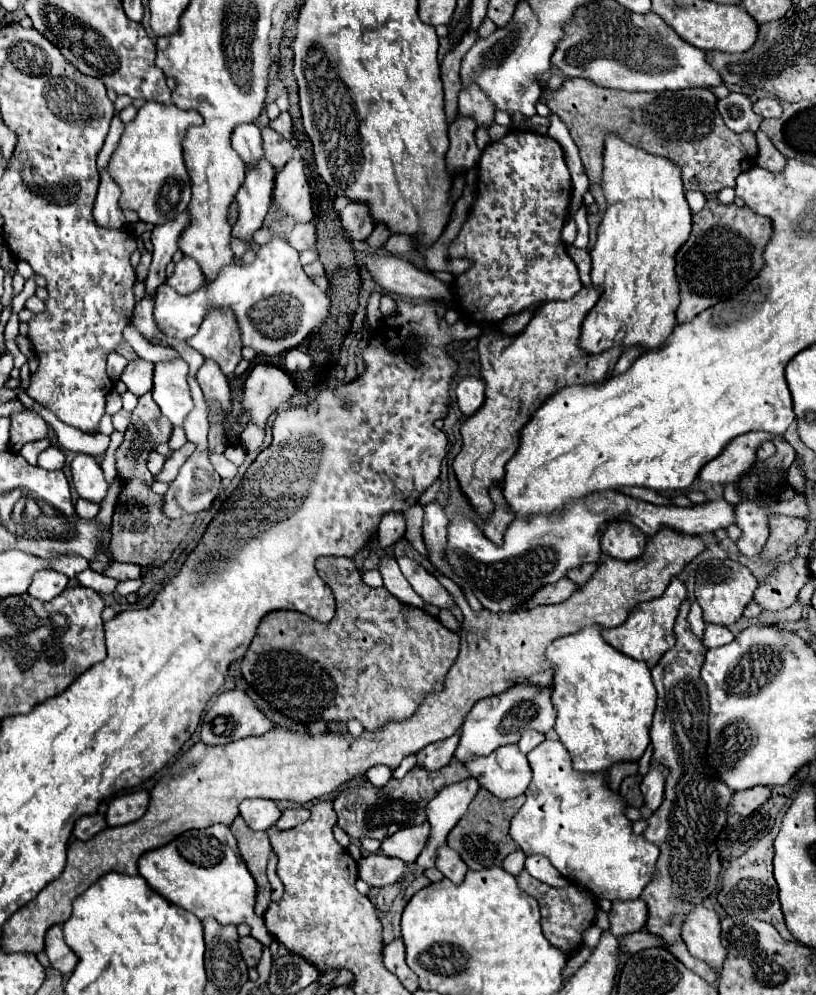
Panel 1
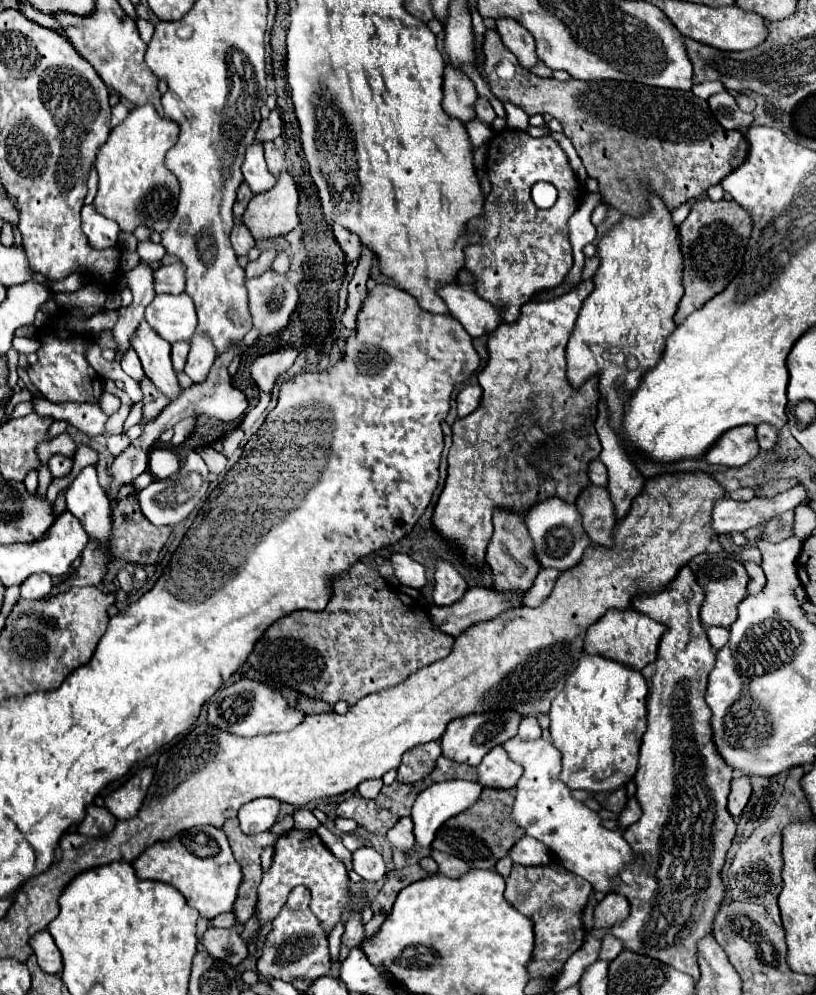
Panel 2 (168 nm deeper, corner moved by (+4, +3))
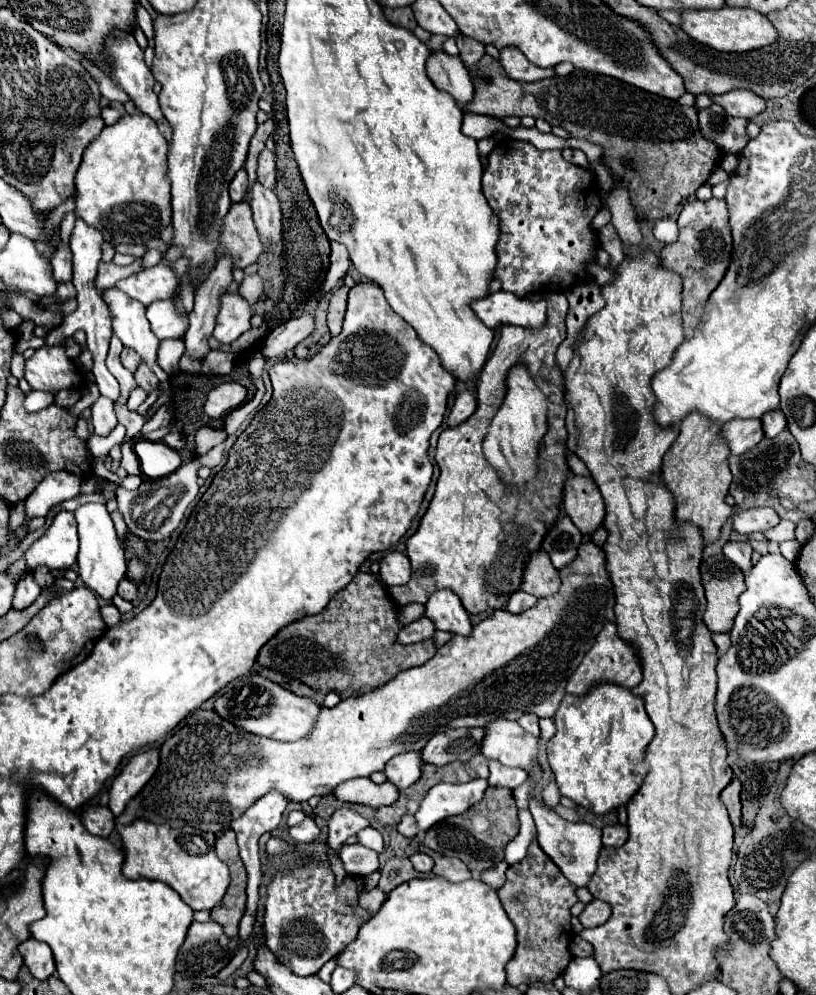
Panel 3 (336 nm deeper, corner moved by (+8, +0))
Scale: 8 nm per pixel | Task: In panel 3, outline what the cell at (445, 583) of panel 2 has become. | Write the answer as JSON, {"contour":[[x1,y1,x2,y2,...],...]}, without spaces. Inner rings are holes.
{"contour":[[437,590,431,594,429,602,425,604,425,618,429,618,437,630,445,630,459,636,471,636,471,620,459,602,457,594,451,590]]}

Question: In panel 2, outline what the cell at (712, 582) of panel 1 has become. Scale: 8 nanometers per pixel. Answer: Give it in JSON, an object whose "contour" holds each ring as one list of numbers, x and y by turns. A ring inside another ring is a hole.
{"contour":[[711,557,705,563,699,565,697,569,697,583,705,593,705,599,701,603,701,621,705,625,719,625,719,627,729,627,737,619,737,605,745,599,747,595,747,571,745,567,731,559,731,557]]}

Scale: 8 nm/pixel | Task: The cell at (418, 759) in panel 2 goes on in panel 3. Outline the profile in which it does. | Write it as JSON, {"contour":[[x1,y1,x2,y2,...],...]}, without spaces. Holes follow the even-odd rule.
{"contour":[[405,752,405,754,391,758,387,762,387,768,383,768,383,770,385,770,385,776,389,782,393,782,399,790,405,790,419,780,421,764,423,764,423,760,421,760,419,752]]}

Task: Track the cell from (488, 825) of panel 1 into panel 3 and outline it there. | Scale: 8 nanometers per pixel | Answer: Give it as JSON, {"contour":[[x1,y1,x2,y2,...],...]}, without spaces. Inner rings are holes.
{"contour":[[489,786,485,790,485,798,477,802,473,808,431,826,423,836,423,844,443,856,459,858,471,872,483,872,503,860,505,846,517,834,519,834,519,818,513,792,507,788]]}

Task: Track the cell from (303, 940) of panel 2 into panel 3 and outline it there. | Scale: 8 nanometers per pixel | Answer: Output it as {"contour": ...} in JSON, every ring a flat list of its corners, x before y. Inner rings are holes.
{"contour":[[309,858,295,860,291,868,279,868,267,886,265,902,265,940,279,962,299,976,311,976,321,966,335,958,351,940,355,940,361,924,371,916,369,910,359,906,363,878,347,874,337,886,335,874,327,862],[303,862,303,866,299,866]]}

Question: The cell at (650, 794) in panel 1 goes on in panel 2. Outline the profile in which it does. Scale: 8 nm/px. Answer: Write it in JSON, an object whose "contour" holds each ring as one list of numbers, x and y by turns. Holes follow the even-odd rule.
{"contour":[[633,795,629,801,627,801,627,807,623,809,623,813,621,813,621,817,619,817,619,823,621,823,621,827,625,829,625,827,629,827,631,823,635,823,639,817,641,817,641,805,639,805,639,801,637,801,637,797]]}

